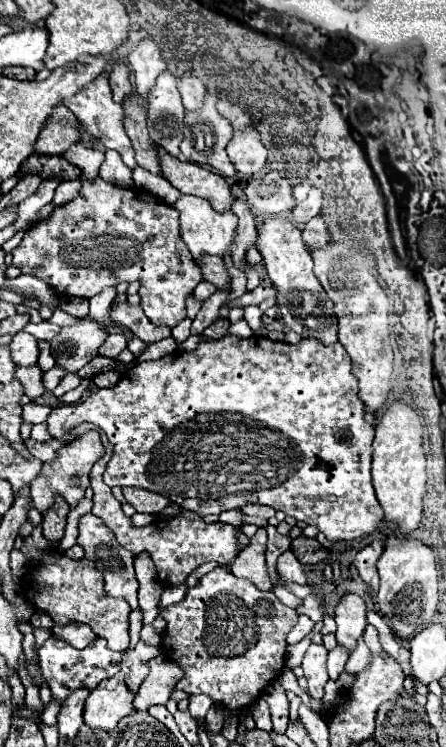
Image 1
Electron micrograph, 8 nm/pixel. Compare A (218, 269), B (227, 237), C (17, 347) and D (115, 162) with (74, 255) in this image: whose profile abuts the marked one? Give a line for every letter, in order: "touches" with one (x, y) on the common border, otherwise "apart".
A: touches (201, 272)
B: touches (183, 239)
C: apart
D: touches (115, 183)

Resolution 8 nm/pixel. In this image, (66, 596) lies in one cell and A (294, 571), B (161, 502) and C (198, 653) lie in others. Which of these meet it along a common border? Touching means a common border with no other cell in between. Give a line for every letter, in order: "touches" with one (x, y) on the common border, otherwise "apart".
A: apart
B: apart
C: apart

